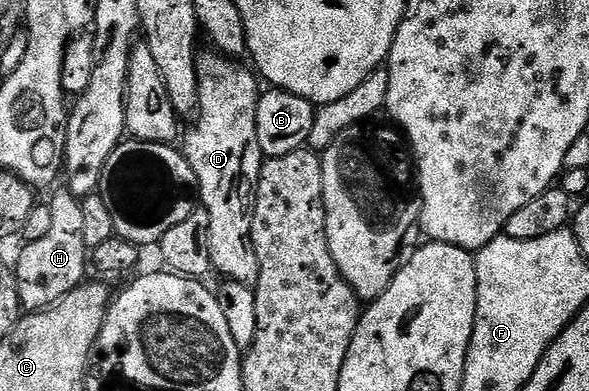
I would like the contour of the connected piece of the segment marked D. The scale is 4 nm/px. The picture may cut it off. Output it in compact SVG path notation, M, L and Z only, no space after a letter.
M214 50L206 51L200 51L195 62L199 106L194 117L195 125L187 133L182 133L181 151L189 166L193 166L193 174L199 183L201 207L209 214L212 269L220 272L223 280L251 284L259 276L259 267L257 254L251 245L250 214L265 159L257 142L260 81L256 73L239 64L243 62L238 59L228 58Z

